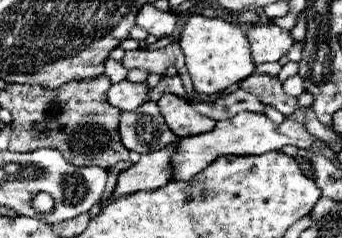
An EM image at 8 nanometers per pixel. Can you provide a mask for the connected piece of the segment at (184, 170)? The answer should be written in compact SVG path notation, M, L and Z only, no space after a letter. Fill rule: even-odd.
M238 112L236 116L228 120L216 122L214 130L206 134L196 134L182 138L178 142L178 150L174 156L174 180L190 180L194 178L200 170L204 170L210 162L214 162L218 156L234 154L234 156L244 156L244 154L264 154L270 150L280 150L286 144L292 144L296 148L310 148L314 142L312 134L306 130L306 124L296 122L292 118L284 118L282 124L274 124L268 116L258 114L258 112Z

